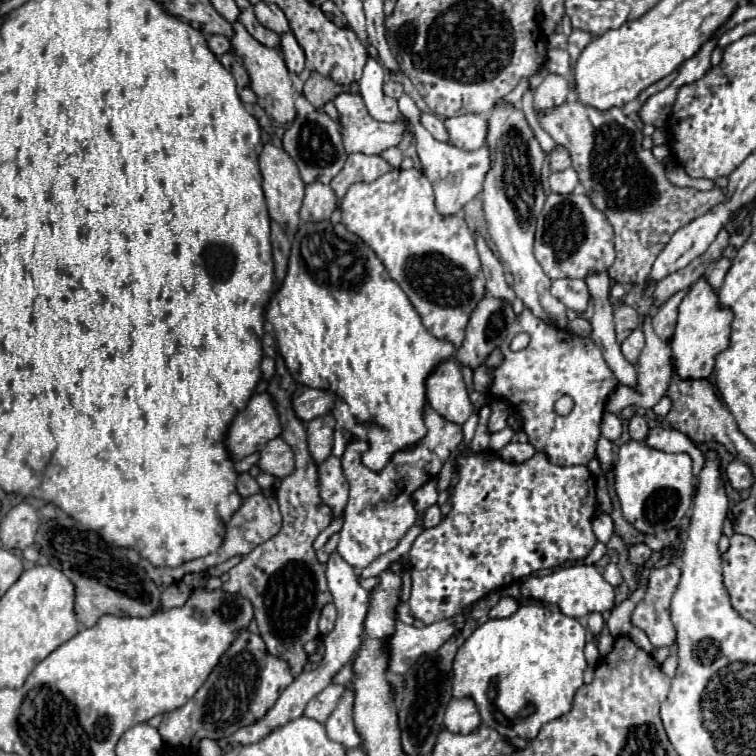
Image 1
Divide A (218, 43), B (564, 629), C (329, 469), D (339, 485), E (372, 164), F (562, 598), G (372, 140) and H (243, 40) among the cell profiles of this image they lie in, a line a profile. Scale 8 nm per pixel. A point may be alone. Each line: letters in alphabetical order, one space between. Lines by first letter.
A
B
C D
E
F
G
H

